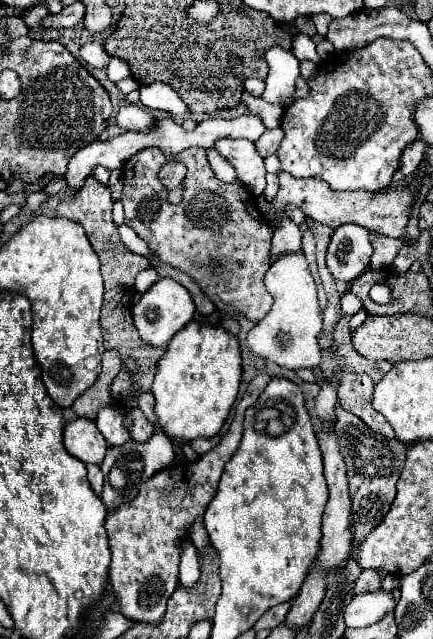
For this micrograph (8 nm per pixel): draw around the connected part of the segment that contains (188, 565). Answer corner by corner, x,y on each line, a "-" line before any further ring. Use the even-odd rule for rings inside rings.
191,541
185,543
185,547
181,547
181,565
179,565
179,587
187,589
199,581
201,577
201,565
199,565
199,557
197,557
197,549
193,547

